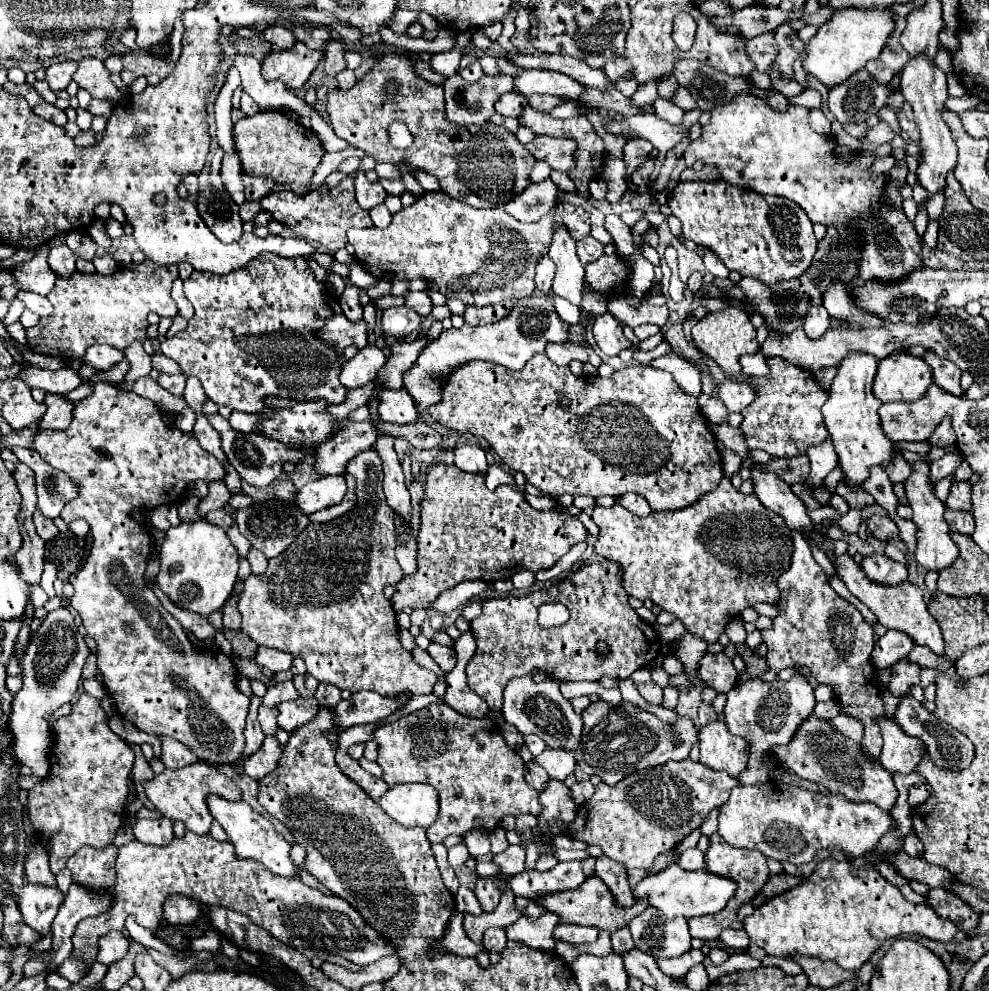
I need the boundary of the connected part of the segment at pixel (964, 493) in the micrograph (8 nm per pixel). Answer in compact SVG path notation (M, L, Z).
M952 482L946 506L952 510L972 510L972 484L970 482Z

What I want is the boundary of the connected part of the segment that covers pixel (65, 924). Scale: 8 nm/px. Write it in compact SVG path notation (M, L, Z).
M72 882L64 904L60 906L60 912L56 920L52 922L52 954L46 956L44 962L60 966L72 952L70 938L76 928L76 924L88 916L102 916L104 912L110 912L110 906L114 902L114 892L92 892L90 888L78 888L76 882Z

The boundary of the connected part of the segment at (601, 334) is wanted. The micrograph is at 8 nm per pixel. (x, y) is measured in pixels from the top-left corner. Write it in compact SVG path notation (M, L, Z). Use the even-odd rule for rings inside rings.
M608 312L596 318L592 332L594 332L594 340L598 348L606 356L618 356L622 350L632 348L632 342L626 340L622 334L622 324L614 320Z

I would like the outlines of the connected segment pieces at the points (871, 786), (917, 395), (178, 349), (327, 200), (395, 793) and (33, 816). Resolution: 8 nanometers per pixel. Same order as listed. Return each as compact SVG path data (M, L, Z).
M810 714L808 720L800 724L790 744L774 748L770 754L796 776L822 784L828 792L844 794L844 798L850 802L874 802L884 812L890 812L896 804L898 790L892 782L890 772L884 770L884 766L878 762L868 760L858 742L852 742L842 732L838 732L830 720L818 718L816 714Z
M894 352L878 364L874 396L882 402L914 402L924 396L930 384L932 370L922 358Z
M264 252L260 254L256 260L252 260L246 268L240 268L240 270L234 270L226 276L218 276L218 274L210 274L210 272L192 272L192 276L188 280L184 280L184 294L186 298L192 302L192 306L196 308L196 314L192 320L188 320L188 328L178 332L176 336L172 338L166 338L162 342L162 354L172 358L186 376L196 376L204 390L206 390L206 396L218 406L226 406L230 408L232 412L234 410L240 410L240 412L260 412L260 408L264 408L264 396L284 396L284 398L290 398L290 400L328 400L328 404L340 404L340 400L344 400L344 394L348 392L348 388L344 388L338 380L340 376L340 368L344 364L344 358L338 354L338 352L332 352L332 348L328 344L324 344L324 340L320 340L320 328L334 316L334 310L330 306L330 300L332 294L328 292L328 286L326 284L320 284L316 278L314 278L314 272L308 268L306 260L304 258L280 258L276 254L270 254L270 252Z
M344 178L338 186L320 186L318 190L312 190L306 196L296 196L290 190L278 190L270 192L260 200L262 210L270 212L274 220L282 222L286 228L290 228L294 234L304 236L304 240L320 242L328 252L336 252L346 246L346 230L348 228L368 228L372 226L368 210L360 208L354 198L354 180Z
M396 784L378 804L390 818L406 828L428 828L438 816L438 796L430 784Z
M82 692L78 702L72 706L72 714L60 718L54 724L54 728L56 728L58 738L52 744L50 774L42 784L34 786L28 792L28 816L30 816L32 826L40 832L46 852L50 854L50 870L58 874L60 870L66 868L66 860L78 848L82 846L104 848L112 844L116 830L124 824L122 812L128 798L128 776L132 770L134 752L120 736L116 736L108 728L108 718L104 710L100 708L100 702L86 692Z

